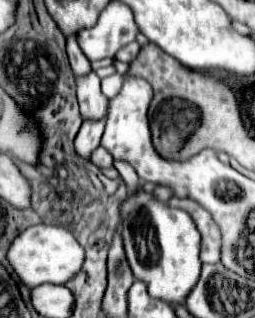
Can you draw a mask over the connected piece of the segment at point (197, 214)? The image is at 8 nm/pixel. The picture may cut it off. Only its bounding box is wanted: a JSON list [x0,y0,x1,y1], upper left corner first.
[166,198,220,264]

